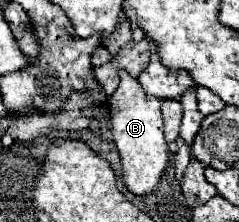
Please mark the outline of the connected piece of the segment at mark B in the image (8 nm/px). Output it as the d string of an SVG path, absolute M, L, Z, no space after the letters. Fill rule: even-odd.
M120 70L120 86L110 96L110 128L124 164L124 184L132 194L148 196L156 190L162 180L164 170L168 168L168 144L162 132L162 114L160 100L148 96L136 78L126 70Z

